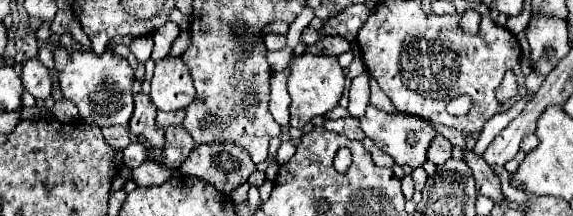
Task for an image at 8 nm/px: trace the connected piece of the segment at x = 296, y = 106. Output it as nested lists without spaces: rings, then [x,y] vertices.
[[[303,53],[301,57],[291,61],[291,75],[289,75],[289,95],[291,95],[291,127],[303,127],[315,115],[329,113],[341,99],[345,89],[345,73],[337,63],[337,57],[331,55],[309,55]]]

